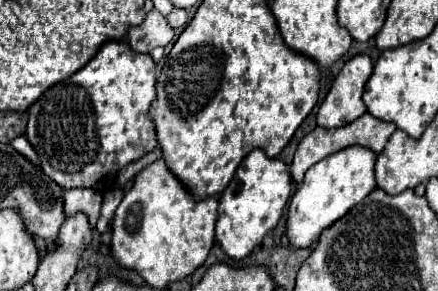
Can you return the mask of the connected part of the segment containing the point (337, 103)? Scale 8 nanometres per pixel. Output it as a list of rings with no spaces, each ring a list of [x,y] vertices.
[[[355,55],[351,57],[335,81],[331,83],[331,91],[327,93],[325,101],[319,107],[317,113],[317,125],[327,129],[345,127],[345,123],[353,123],[357,117],[361,117],[367,109],[361,101],[363,87],[367,79],[371,77],[373,63],[367,55]]]

